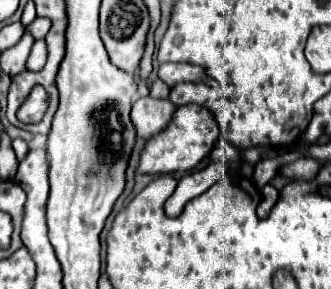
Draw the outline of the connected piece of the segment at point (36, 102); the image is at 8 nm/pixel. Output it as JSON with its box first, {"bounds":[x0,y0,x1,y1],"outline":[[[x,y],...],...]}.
{"bounds":[20,84,48,121],"outline":[[[40,84],[34,85],[28,101],[22,105],[20,117],[24,121],[38,121],[38,119],[42,119],[42,113],[48,107],[48,93],[44,93],[42,88]]]}

